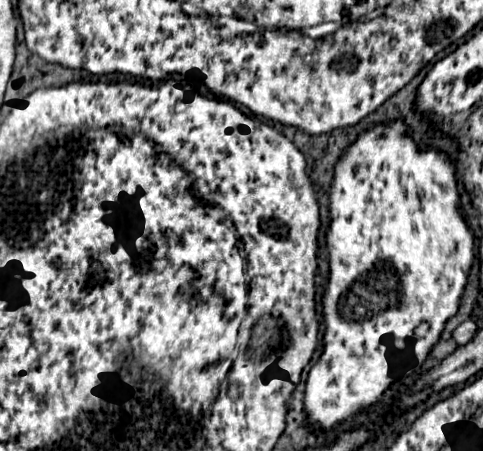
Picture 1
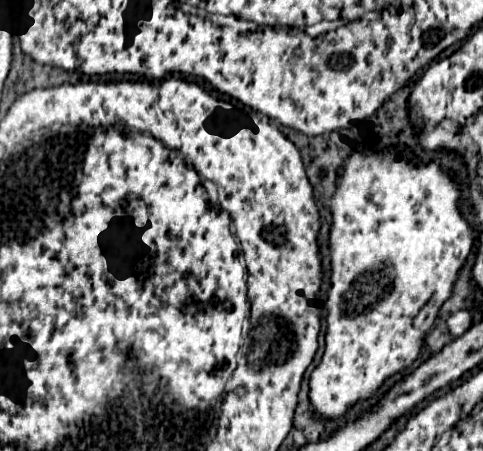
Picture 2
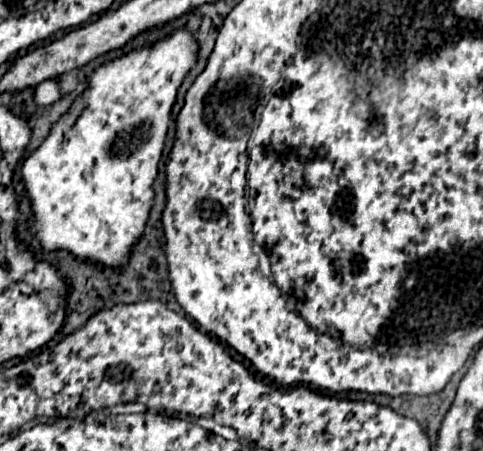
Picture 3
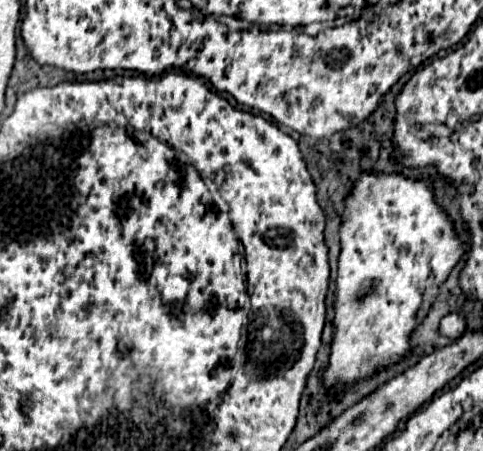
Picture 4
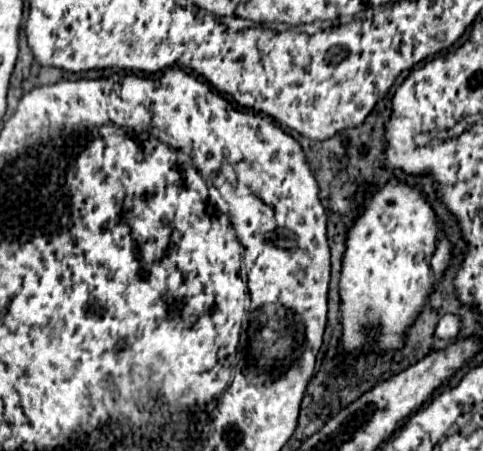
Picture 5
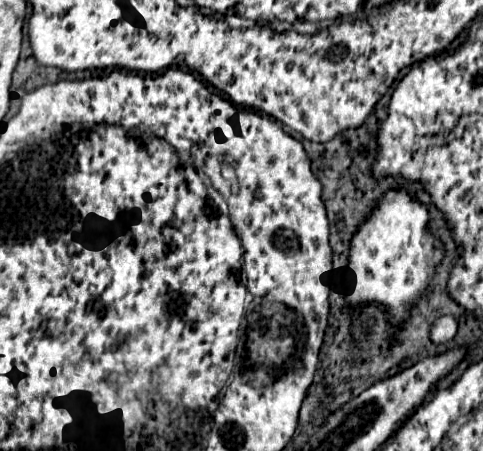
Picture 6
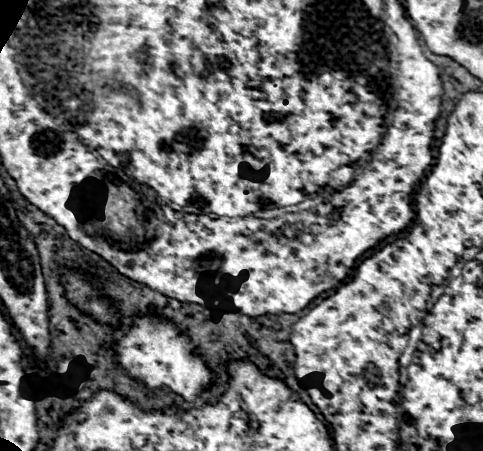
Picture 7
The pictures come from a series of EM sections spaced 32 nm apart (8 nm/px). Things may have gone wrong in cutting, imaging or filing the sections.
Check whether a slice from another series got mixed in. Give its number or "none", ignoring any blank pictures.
none

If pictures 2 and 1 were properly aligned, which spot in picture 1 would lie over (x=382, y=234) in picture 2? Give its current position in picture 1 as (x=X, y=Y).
(x=382, y=238)

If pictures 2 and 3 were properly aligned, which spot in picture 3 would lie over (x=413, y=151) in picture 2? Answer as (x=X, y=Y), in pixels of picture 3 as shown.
(x=60, y=270)

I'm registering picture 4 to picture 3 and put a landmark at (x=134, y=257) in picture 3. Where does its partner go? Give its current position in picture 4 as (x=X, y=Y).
(x=342, y=177)

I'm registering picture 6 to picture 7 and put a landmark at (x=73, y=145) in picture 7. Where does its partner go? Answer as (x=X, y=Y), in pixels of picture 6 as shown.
(x=225, y=412)

